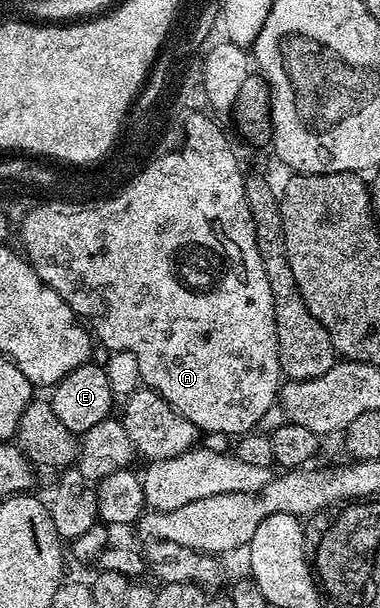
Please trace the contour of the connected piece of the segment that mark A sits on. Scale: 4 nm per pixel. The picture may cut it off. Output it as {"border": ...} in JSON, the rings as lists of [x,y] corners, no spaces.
{"border":[[[224,152],[224,162],[220,162],[220,166],[218,162],[202,166],[196,158],[190,160],[190,156],[166,156],[153,164],[153,168],[146,171],[145,175],[126,191],[126,196],[119,196],[110,203],[91,207],[76,206],[66,198],[50,198],[47,199],[50,200],[47,204],[38,202],[20,221],[20,228],[22,244],[26,247],[24,255],[36,270],[36,274],[45,284],[52,286],[52,290],[56,290],[56,294],[60,294],[60,298],[68,302],[70,309],[89,325],[101,347],[109,349],[111,353],[131,352],[139,360],[141,383],[158,392],[180,415],[194,423],[203,433],[219,432],[222,436],[241,438],[258,428],[260,418],[264,418],[264,414],[268,414],[270,407],[279,399],[280,385],[284,377],[280,370],[276,342],[272,286],[268,286],[268,274],[264,274],[264,262],[256,246],[256,230],[252,222],[252,210],[248,210],[246,188],[240,188],[244,169],[241,168],[240,158],[230,156],[228,152]]]}

